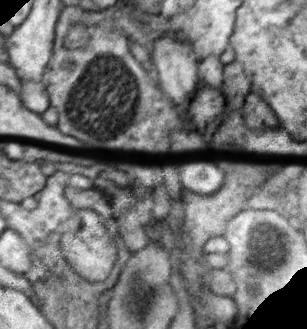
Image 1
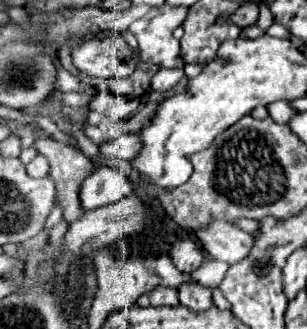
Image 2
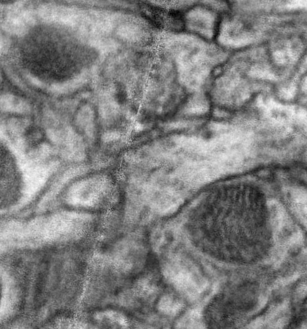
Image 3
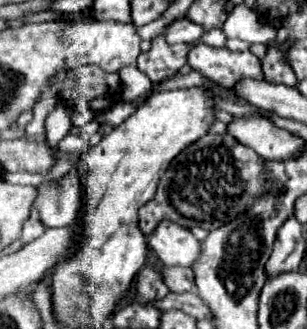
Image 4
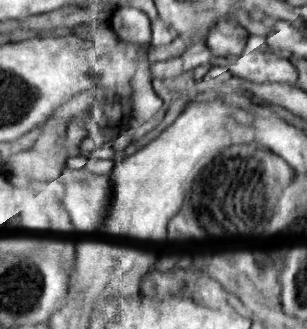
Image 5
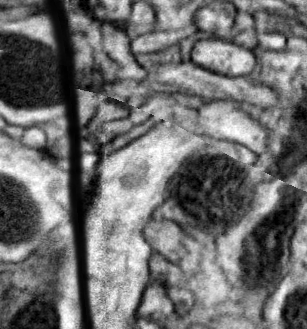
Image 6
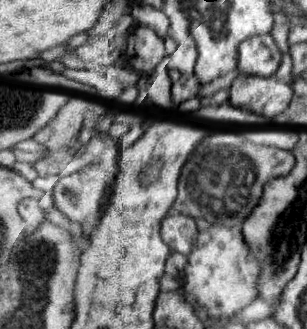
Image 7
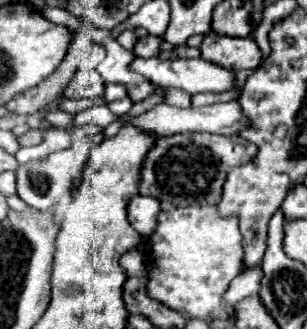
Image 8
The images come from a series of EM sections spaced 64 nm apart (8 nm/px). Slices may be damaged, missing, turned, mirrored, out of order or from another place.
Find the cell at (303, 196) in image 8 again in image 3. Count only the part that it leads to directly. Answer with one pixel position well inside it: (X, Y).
(271, 325)

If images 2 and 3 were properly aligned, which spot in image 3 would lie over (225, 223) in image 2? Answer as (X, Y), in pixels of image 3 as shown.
(197, 267)

